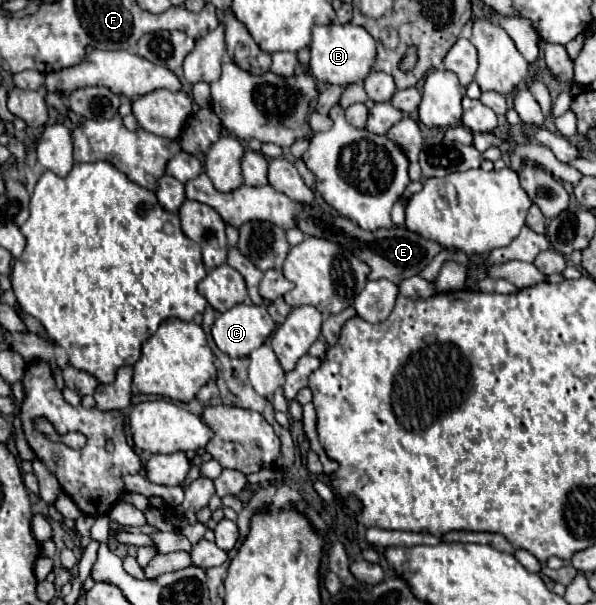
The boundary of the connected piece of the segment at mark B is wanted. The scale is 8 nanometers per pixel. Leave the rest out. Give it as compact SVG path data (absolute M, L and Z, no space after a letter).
M328 24L312 28L310 44L310 74L326 84L350 86L362 82L376 60L376 40L362 28L354 24Z

